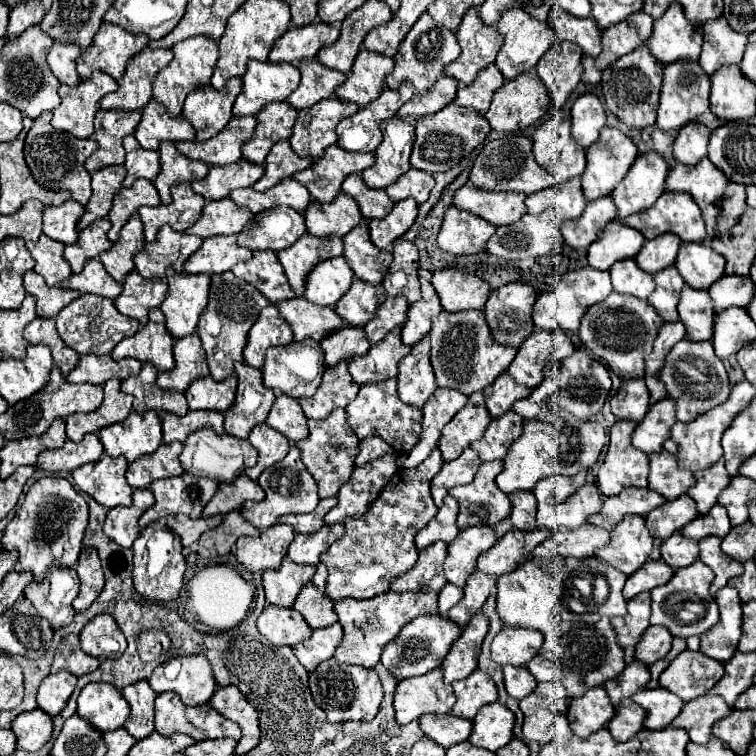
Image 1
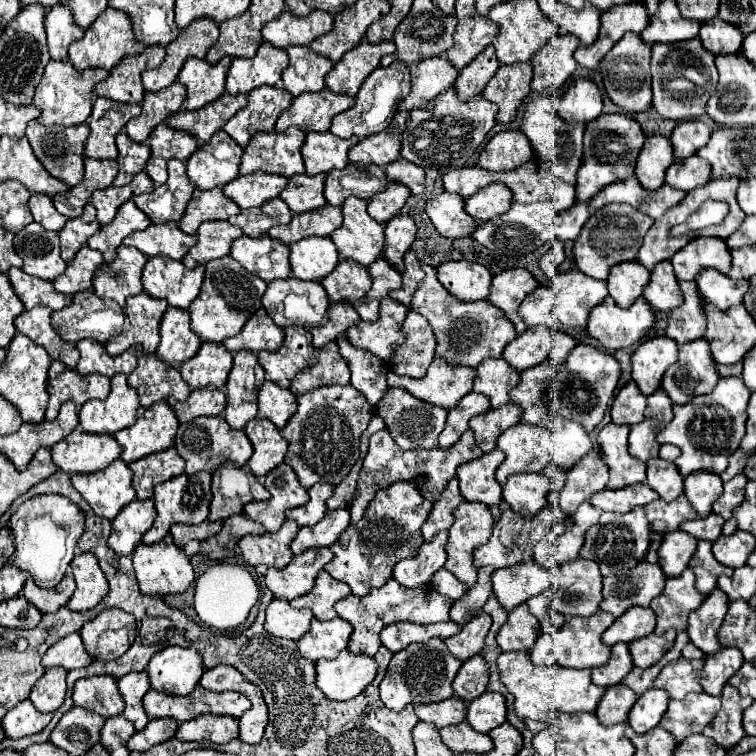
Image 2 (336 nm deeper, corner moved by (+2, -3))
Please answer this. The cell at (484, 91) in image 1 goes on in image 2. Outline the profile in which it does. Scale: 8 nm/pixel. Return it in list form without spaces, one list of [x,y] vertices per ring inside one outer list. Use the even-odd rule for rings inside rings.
[[[488,46],[484,52],[480,52],[458,76],[458,82],[454,84],[456,94],[460,100],[470,100],[472,96],[480,96],[488,84],[488,80],[496,74],[500,68],[500,62],[494,54],[494,48]]]

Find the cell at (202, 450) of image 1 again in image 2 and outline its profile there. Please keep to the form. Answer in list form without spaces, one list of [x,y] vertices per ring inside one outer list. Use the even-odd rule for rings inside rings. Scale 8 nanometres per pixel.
[[[202,416],[202,418],[194,418],[190,422],[184,422],[178,426],[176,432],[176,446],[178,454],[186,460],[186,474],[196,474],[196,472],[214,472],[218,466],[232,462],[234,466],[244,466],[250,456],[252,456],[252,444],[248,440],[248,436],[244,434],[244,430],[234,430],[226,424],[226,420],[222,416]]]

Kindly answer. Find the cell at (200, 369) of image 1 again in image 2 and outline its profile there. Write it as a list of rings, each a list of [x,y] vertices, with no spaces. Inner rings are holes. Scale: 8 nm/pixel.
[[[178,308],[166,310],[160,324],[160,336],[162,340],[156,356],[170,366],[180,366],[182,362],[194,358],[202,344],[190,328],[190,312]]]

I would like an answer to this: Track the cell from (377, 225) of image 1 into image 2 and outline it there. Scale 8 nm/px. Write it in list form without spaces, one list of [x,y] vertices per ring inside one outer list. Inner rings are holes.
[[[388,184],[384,192],[380,192],[378,196],[372,196],[368,202],[368,214],[378,220],[378,222],[388,222],[390,218],[394,218],[402,206],[406,204],[410,196],[410,190],[404,184]]]

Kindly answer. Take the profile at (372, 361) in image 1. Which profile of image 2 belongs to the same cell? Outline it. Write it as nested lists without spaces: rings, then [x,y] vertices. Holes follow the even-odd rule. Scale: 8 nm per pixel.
[[[386,298],[380,304],[380,318],[376,322],[358,322],[350,332],[346,332],[346,338],[352,346],[372,352],[384,362],[390,362],[390,356],[400,348],[406,340],[402,332],[402,324],[408,310]]]

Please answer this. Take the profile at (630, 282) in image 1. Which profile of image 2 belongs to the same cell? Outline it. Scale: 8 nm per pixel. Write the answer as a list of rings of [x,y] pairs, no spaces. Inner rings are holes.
[[[622,262],[610,268],[608,290],[618,306],[630,306],[650,282],[650,272],[638,262]]]

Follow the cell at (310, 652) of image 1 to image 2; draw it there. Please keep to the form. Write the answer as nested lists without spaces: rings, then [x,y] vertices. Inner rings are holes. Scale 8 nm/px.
[[[312,618],[310,630],[296,644],[300,654],[310,662],[318,662],[322,658],[330,660],[340,650],[346,648],[350,634],[352,634],[352,626],[342,618],[334,618],[330,622]]]

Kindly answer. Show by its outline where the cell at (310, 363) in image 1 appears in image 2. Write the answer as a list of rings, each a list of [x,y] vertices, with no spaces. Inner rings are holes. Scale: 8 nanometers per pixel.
[[[288,326],[284,332],[286,338],[282,348],[276,352],[258,352],[258,360],[272,382],[282,388],[290,388],[294,376],[306,368],[312,368],[318,360],[310,342],[310,332],[306,334],[300,326]]]

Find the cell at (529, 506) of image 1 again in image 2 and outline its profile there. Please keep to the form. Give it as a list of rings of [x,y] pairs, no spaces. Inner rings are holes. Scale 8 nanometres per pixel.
[[[514,474],[502,486],[502,496],[522,518],[534,518],[546,504],[550,482],[544,474]]]

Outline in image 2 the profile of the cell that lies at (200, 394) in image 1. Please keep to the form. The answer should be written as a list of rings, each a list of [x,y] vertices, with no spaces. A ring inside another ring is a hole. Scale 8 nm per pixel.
[[[202,344],[198,354],[182,364],[180,372],[186,384],[198,388],[224,388],[232,370],[232,354],[222,344]]]

